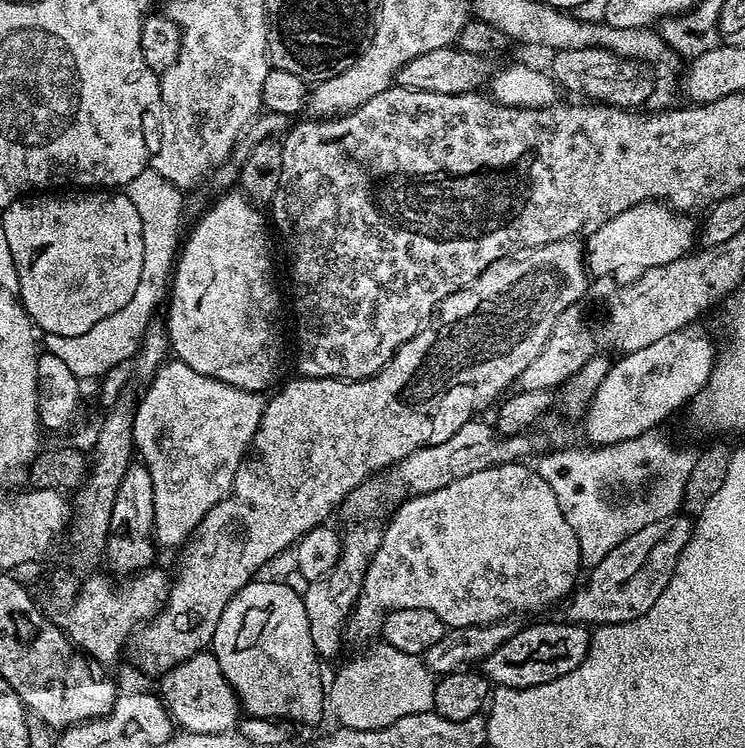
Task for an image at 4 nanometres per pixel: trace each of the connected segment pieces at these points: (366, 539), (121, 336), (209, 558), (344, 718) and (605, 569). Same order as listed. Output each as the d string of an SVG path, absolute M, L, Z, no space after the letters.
M344 532L338 562L322 578L311 581L302 595L306 606L306 618L310 618L310 642L314 642L316 655L325 661L332 660L340 652L346 640L348 617L360 597L364 586L364 573L368 570L368 561L377 546L380 536L372 532Z
M146 170L138 174L126 185L126 195L134 202L134 210L138 210L138 218L142 222L142 274L138 278L138 290L130 297L130 302L118 310L118 314L110 314L110 318L102 318L86 330L84 340L42 340L43 347L54 356L125 356L128 361L135 357L140 348L140 339L148 325L153 323L156 307L161 307L170 284L170 275L180 244L180 214L184 204L185 193L176 188L162 174Z
M579 239L559 240L558 242L550 242L541 248L530 248L523 254L494 262L470 286L447 296L436 307L436 311L432 313L428 323L421 328L420 332L414 334L414 338L410 338L410 342L403 344L394 354L394 358L390 358L386 362L386 366L375 372L370 378L365 380L331 380L330 378L310 378L309 376L297 375L296 380L286 381L287 379L285 379L271 393L271 396L273 395L272 400L270 396L270 399L264 405L264 413L260 419L260 429L256 432L254 441L256 460L249 459L241 464L239 470L234 474L231 492L228 493L226 498L222 498L222 502L218 502L212 507L210 514L206 514L206 518L202 518L202 522L197 526L194 535L183 545L182 551L179 553L179 555L181 554L180 569L177 570L176 577L171 577L168 598L164 601L163 609L157 612L148 623L141 624L139 628L133 631L126 645L126 656L132 659L133 666L138 671L145 672L148 676L160 678L174 666L186 662L186 658L205 651L211 645L214 630L218 630L218 618L222 618L222 610L226 610L230 598L234 598L234 594L238 594L238 590L242 590L246 585L257 579L258 574L263 573L260 571L275 556L282 555L287 548L289 551L296 541L308 533L310 529L321 527L327 521L324 519L335 508L337 511L345 497L373 474L381 473L383 470L395 466L399 460L414 454L420 448L438 442L446 442L446 438L454 438L454 434L458 434L458 430L462 430L462 426L468 420L473 419L474 414L483 413L480 411L495 396L500 395L510 384L512 386L526 366L538 358L539 351L546 346L547 340L551 337L551 331L554 329L555 319L558 318L562 310L566 310L571 304L585 299L584 291L588 288L588 280L590 281L590 276L586 271L586 252Z
M377 643L377 648L369 650L365 656L352 660L333 680L326 692L326 700L330 712L336 715L336 724L358 730L374 730L390 726L390 722L398 722L398 718L406 718L406 714L418 714L416 710L416 662L420 657L406 654L390 647L389 644Z
M665 514L661 520L650 522L650 526L619 543L602 562L590 568L588 581L585 584L583 581L563 601L563 619L570 624L599 626L630 622L646 614L646 610L658 602L662 590L666 590L678 558L690 542L693 527L687 515Z

